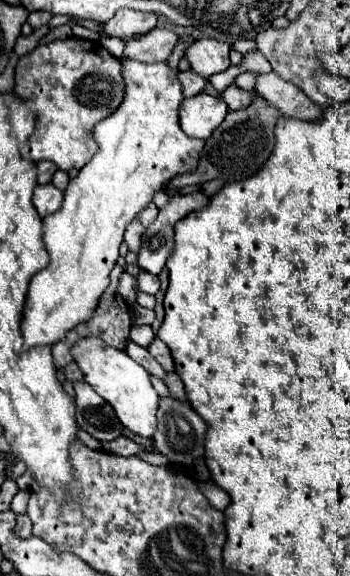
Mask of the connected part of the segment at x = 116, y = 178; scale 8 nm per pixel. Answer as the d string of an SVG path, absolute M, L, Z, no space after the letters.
M123 60L123 78L125 78L125 98L123 98L123 104L105 120L101 120L97 126L95 126L95 140L99 142L99 152L79 170L79 174L75 178L69 180L69 186L65 190L65 200L63 200L63 206L49 214L49 218L43 218L43 226L45 226L45 246L47 246L47 252L49 252L49 266L41 272L37 272L31 282L29 282L29 296L25 296L25 310L23 310L23 320L21 320L21 334L23 334L23 342L27 346L53 346L55 342L63 340L65 334L75 328L79 322L87 322L95 308L97 308L97 302L101 298L101 294L105 292L107 284L109 284L109 272L113 270L117 258L119 258L119 246L123 242L123 232L127 228L127 224L137 216L137 212L145 210L145 206L153 200L155 192L161 192L169 186L169 182L177 176L177 174L185 174L185 172L193 172L199 164L199 154L203 150L203 144L199 138L189 138L181 126L179 126L179 106L183 102L183 92L181 92L181 84L177 82L177 70L171 70L167 66L167 62L157 62L157 64L141 64L141 62L129 62L129 60Z

